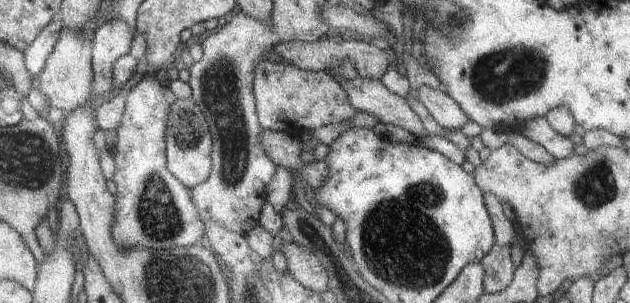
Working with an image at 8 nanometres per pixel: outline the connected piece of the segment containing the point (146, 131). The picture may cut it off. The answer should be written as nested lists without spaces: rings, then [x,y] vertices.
[[[149,68],[145,78],[141,79],[135,87],[131,88],[126,97],[126,109],[121,125],[112,135],[114,143],[114,159],[116,175],[114,183],[117,187],[117,219],[113,225],[115,241],[123,247],[147,247],[147,249],[160,249],[168,247],[184,247],[196,245],[203,239],[206,231],[197,215],[193,203],[192,193],[181,181],[174,177],[167,167],[167,117],[171,105],[163,93],[163,85],[157,81],[154,71]]]

